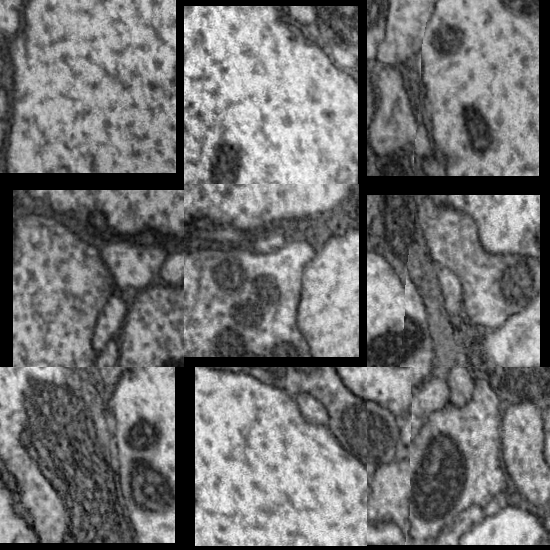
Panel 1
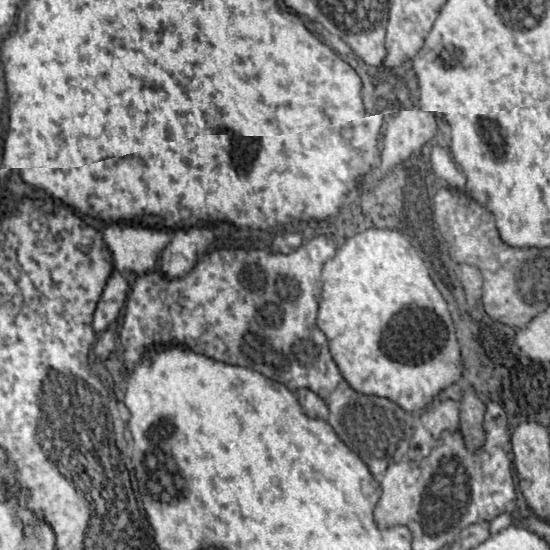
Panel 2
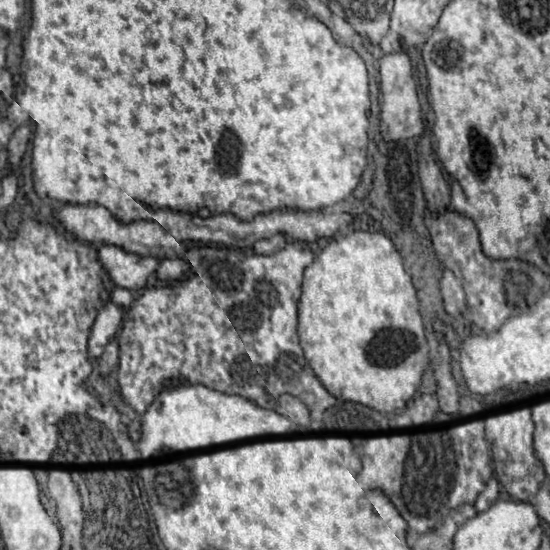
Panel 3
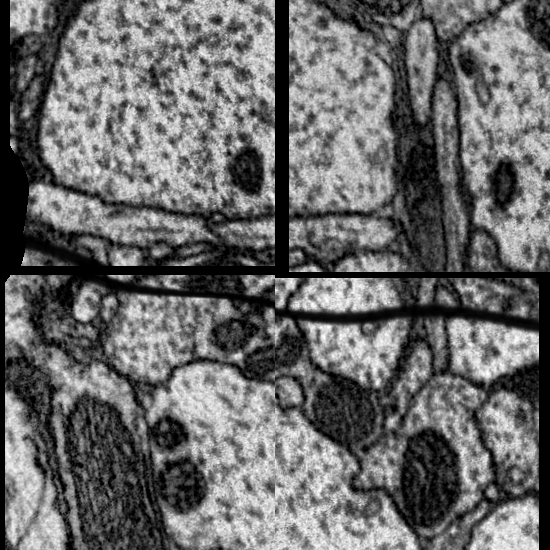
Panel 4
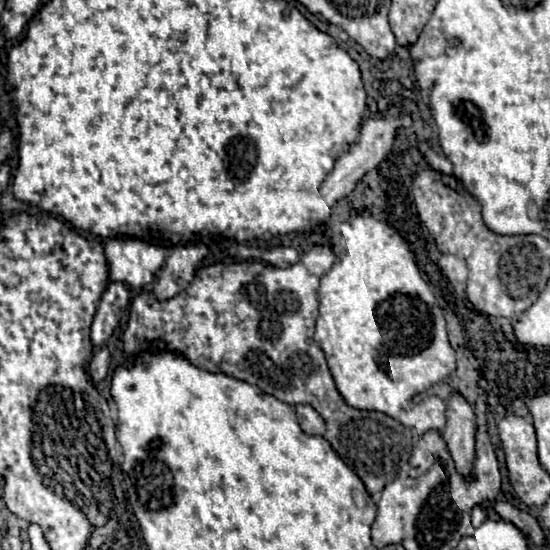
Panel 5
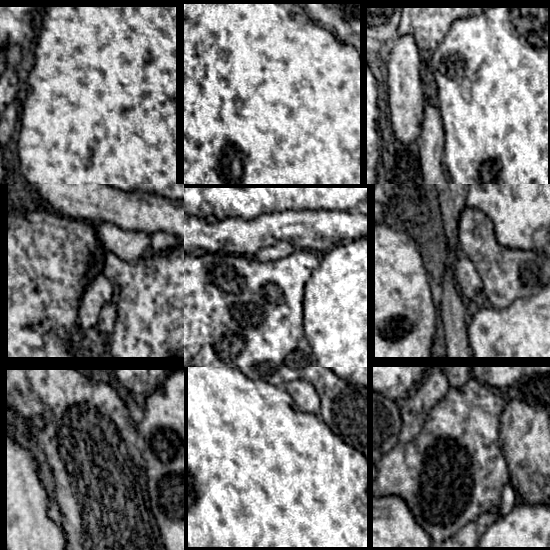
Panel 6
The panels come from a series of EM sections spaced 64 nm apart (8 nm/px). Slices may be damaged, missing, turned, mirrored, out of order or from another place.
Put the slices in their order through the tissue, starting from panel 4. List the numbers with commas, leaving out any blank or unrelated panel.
4, 6, 3, 1, 2, 5

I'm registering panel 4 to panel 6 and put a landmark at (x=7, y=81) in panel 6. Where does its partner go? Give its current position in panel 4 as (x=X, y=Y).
(x=23, y=75)

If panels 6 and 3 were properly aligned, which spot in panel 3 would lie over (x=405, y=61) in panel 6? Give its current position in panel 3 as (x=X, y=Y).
(x=399, y=50)

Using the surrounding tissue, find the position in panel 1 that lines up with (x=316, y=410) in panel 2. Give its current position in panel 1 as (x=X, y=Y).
(x=316, y=416)

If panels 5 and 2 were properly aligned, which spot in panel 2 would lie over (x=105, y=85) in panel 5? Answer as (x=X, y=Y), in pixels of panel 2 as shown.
(x=89, y=74)

